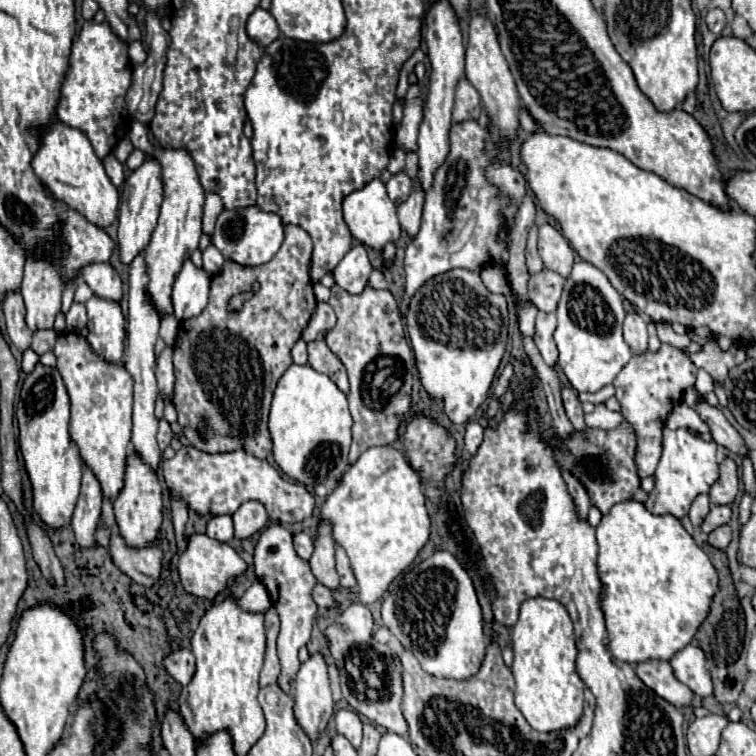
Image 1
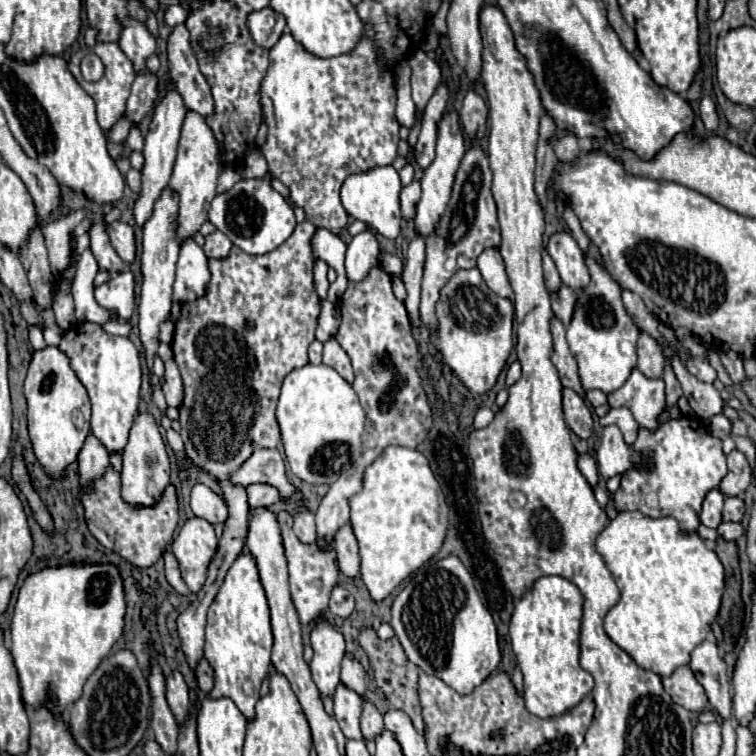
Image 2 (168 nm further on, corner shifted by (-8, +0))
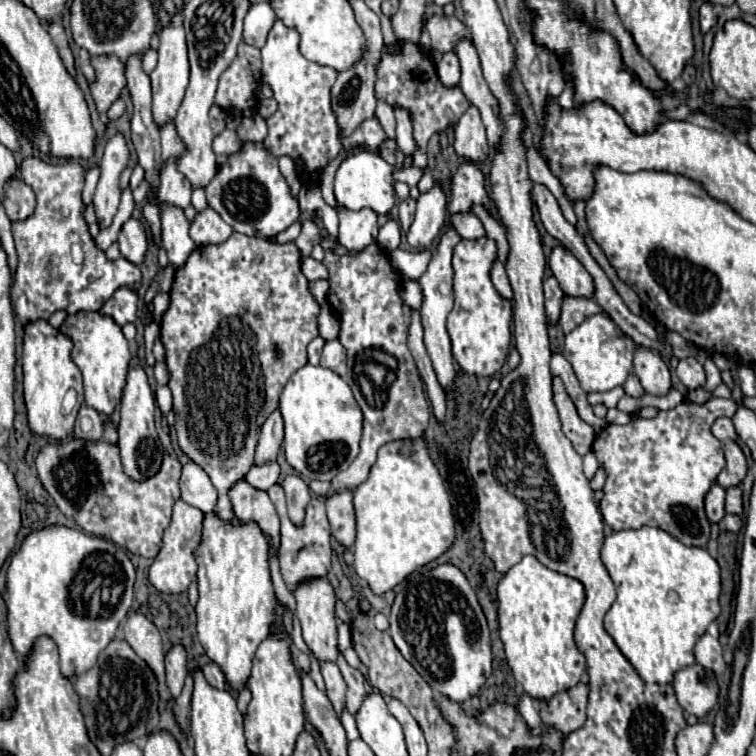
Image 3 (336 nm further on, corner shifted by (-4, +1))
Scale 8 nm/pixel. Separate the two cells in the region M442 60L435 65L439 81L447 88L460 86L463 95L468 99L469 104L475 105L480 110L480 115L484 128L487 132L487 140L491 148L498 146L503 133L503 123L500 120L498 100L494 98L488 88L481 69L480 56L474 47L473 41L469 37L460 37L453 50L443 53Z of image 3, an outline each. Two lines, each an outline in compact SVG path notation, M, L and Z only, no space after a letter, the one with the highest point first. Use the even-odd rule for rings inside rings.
M460 37L453 48L458 56L461 76L458 86L469 104L475 105L480 110L487 140L491 148L498 146L503 133L503 123L500 120L498 100L494 98L488 88L481 69L480 56L469 37Z
M454 51L443 53L442 60L435 65L439 81L447 88L458 86L461 76L461 67L458 56Z

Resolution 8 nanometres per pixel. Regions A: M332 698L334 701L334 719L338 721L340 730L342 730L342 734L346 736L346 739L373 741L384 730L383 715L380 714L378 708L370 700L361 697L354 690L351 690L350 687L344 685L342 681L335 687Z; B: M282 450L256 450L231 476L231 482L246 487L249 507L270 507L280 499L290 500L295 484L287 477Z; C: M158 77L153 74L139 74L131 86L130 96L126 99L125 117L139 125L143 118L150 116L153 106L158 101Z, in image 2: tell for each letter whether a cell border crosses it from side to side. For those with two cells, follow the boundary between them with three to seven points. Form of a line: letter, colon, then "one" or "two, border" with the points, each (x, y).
A: two, border (362, 697), (358, 724), (363, 738)
B: two, border (246, 487), (250, 483), (270, 483), (279, 492), (281, 498)
C: one

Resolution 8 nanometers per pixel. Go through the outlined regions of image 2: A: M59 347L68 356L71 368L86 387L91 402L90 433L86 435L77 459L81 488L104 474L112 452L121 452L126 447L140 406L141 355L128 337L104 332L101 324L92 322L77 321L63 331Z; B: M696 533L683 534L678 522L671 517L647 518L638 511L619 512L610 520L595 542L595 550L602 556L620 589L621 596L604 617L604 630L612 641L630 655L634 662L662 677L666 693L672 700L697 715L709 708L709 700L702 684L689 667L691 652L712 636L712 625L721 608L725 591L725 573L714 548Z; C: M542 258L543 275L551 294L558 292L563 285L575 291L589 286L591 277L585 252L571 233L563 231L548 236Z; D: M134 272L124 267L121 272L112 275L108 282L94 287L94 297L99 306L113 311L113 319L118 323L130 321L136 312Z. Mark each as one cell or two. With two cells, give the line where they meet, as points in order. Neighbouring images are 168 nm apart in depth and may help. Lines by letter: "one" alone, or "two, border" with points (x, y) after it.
A: two, border (90, 433), (104, 446), (109, 454)
B: two, border (688, 665), (681, 665), (669, 676), (665, 676), (662, 679)
C: two, border (546, 249), (555, 267), (563, 284)
D: one

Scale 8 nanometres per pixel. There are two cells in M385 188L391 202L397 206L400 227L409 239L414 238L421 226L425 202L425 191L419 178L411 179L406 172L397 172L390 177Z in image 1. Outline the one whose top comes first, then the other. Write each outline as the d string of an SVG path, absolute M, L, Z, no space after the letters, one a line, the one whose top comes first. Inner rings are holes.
M401 171L390 177L385 188L391 202L398 207L410 196L412 186L413 179L409 178L406 172Z
M418 177L413 179L410 196L397 207L397 218L400 227L407 233L409 239L414 238L421 226L422 212L425 202L425 191Z

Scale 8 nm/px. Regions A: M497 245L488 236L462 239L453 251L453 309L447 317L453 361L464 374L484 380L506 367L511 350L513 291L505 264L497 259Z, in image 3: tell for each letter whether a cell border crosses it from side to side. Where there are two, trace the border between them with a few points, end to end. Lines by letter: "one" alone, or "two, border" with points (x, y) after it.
A: two, border (496, 258), (489, 269), (489, 278), (493, 287), (504, 298), (510, 300)

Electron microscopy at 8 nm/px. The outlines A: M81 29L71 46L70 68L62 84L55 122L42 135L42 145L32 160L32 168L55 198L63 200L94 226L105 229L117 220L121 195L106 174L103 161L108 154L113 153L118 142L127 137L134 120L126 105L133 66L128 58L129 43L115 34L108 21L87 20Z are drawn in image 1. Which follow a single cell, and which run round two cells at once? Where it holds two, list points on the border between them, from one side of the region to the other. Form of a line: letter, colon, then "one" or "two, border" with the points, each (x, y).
A: two, border (56, 119), (68, 126), (79, 129), (87, 137), (95, 155), (102, 161)

